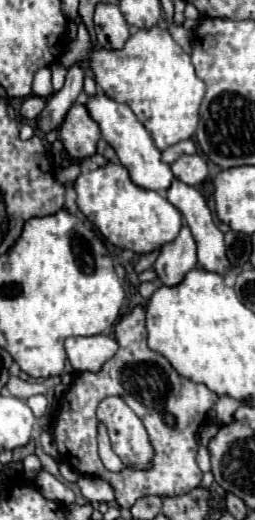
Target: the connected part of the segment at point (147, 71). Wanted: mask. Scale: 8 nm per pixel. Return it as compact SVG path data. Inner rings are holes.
M79 23L79 33L61 57L61 63L67 69L71 65L91 69L97 85L107 97L131 107L159 151L193 137L199 121L199 105L205 95L205 83L197 79L191 57L173 41L167 27L155 25L151 29L139 29L127 39L123 49L95 49L85 25Z

